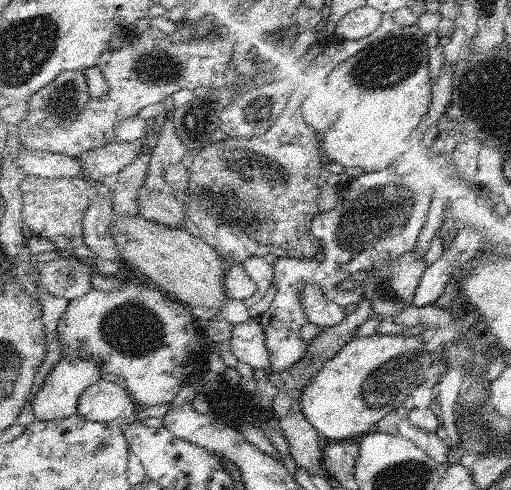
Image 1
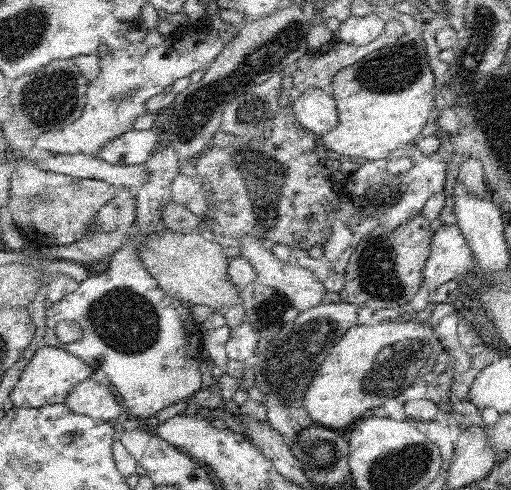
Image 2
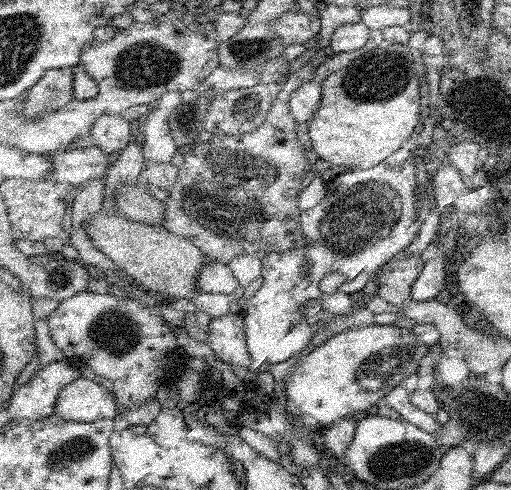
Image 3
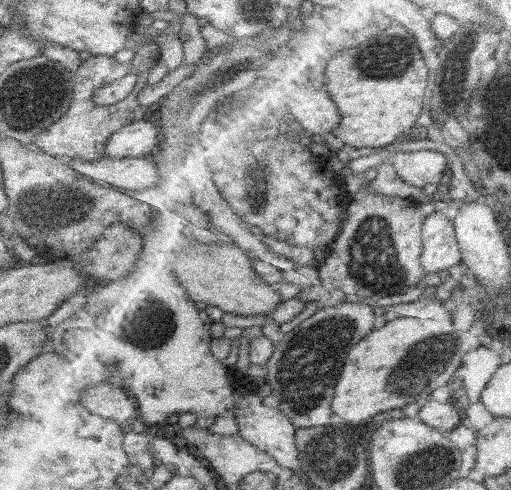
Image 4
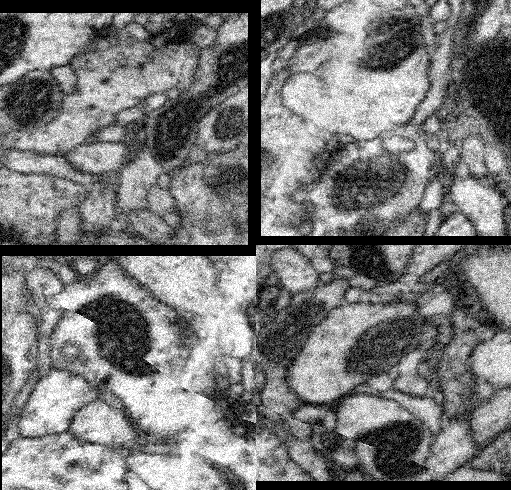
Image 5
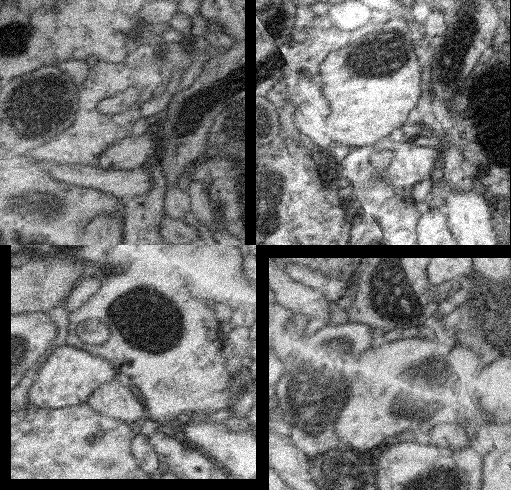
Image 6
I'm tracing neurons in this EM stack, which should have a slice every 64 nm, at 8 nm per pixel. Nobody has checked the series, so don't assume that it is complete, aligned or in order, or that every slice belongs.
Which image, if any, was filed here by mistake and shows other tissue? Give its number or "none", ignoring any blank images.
none

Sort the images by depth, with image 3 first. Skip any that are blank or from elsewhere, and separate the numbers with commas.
3, 1, 5, 2, 6, 4

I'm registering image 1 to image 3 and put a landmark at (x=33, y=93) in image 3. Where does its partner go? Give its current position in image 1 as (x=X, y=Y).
(x=48, y=95)

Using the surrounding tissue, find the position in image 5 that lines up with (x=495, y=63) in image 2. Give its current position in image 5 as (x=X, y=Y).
(x=493, y=34)

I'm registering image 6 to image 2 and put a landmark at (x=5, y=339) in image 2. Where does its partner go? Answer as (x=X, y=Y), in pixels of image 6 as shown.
(x=28, y=340)

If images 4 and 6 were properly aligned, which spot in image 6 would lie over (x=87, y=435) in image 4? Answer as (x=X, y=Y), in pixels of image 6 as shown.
(x=94, y=435)

